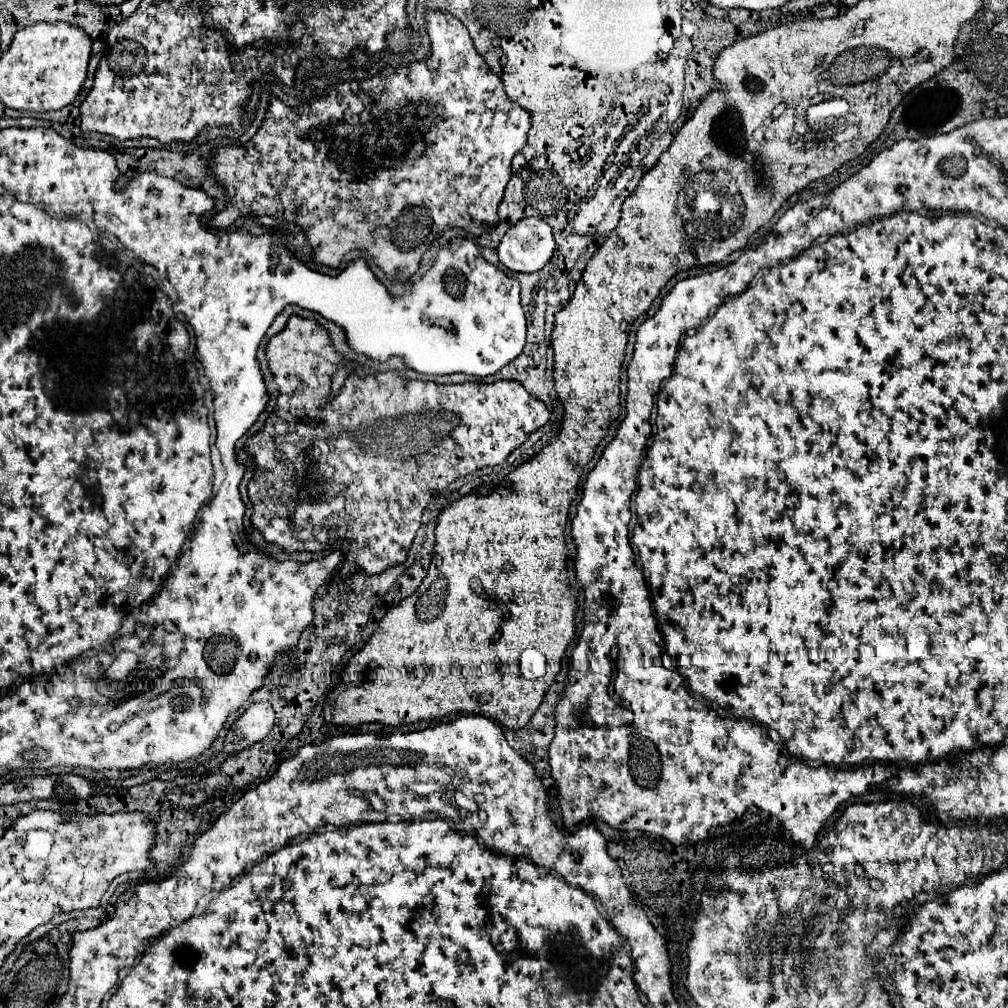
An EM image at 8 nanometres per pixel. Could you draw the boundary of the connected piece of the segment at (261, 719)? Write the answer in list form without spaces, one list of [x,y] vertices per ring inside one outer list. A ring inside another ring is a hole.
[[[269,702],[251,704],[229,728],[227,742],[235,742],[237,750],[263,740],[273,728],[273,708]]]

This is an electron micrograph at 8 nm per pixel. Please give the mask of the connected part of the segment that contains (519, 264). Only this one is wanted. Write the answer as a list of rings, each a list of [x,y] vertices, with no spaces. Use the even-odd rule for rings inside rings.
[[[523,218],[499,242],[499,262],[513,272],[539,272],[553,256],[551,226],[541,218]]]

